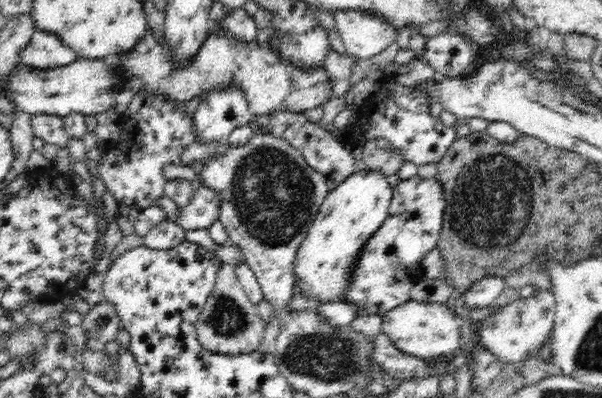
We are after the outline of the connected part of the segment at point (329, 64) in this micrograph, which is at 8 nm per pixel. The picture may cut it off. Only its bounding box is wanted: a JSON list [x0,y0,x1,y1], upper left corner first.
[323,46,356,99]

